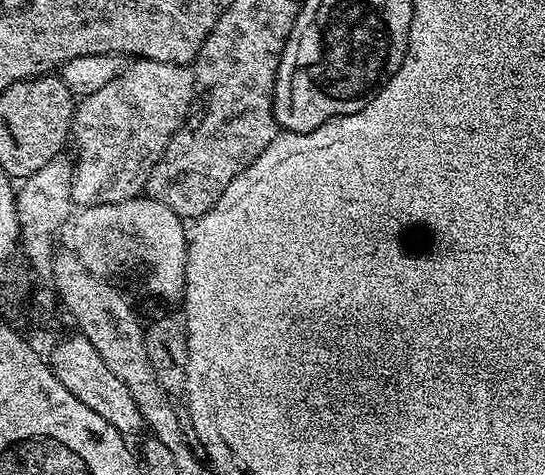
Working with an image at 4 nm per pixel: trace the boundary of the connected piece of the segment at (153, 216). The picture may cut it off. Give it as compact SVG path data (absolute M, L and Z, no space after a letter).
M142 195L121 202L84 207L78 213L69 227L69 245L85 269L95 276L109 279L123 270L129 261L135 265L147 265L147 287L155 296L175 300L182 296L187 281L189 235L184 220L167 205Z

